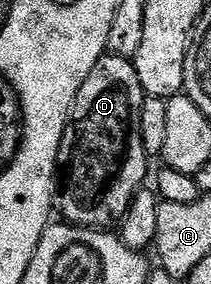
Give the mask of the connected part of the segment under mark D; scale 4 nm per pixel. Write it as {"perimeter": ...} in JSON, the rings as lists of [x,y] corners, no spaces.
{"perimeter":[[[105,55],[86,75],[86,83],[76,96],[72,105],[72,115],[68,129],[58,151],[58,188],[54,194],[54,209],[61,213],[63,220],[81,229],[103,229],[112,231],[128,216],[128,208],[137,193],[145,188],[150,158],[142,143],[140,116],[146,94],[138,79],[135,64],[126,57]]]}

